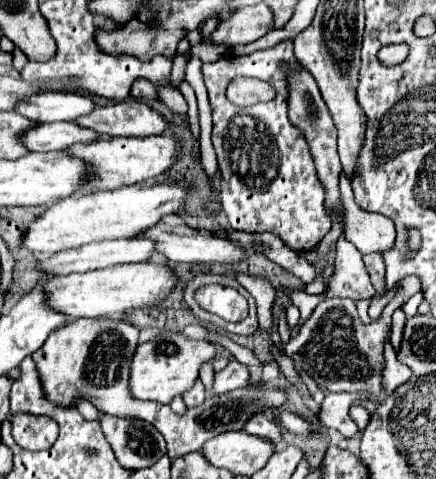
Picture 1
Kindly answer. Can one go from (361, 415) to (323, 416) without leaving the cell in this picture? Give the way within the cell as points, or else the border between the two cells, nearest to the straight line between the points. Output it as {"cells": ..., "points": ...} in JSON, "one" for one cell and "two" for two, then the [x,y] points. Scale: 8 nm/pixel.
{"cells":"two","points":[[360,431],[358,429],[358,426],[355,424],[355,421],[351,418],[349,410],[354,403],[365,404]]}

